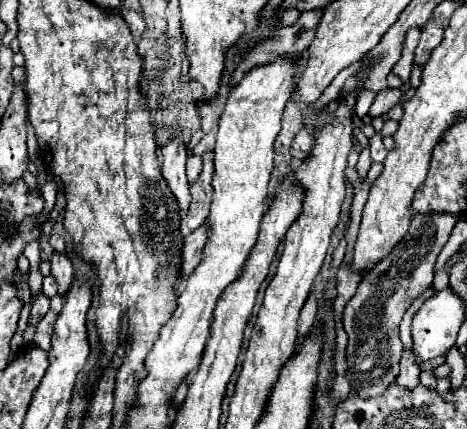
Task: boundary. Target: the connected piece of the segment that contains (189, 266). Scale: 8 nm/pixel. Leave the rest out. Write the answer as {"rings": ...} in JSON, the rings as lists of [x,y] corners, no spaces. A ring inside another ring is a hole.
{"rings":[[[207,221],[185,237],[185,243],[183,243],[183,263],[181,263],[181,279],[183,281],[201,263],[201,259],[203,259],[203,247],[207,243],[207,237],[209,237]]]}

